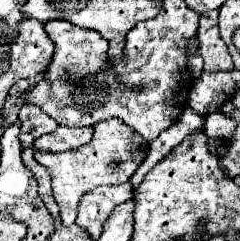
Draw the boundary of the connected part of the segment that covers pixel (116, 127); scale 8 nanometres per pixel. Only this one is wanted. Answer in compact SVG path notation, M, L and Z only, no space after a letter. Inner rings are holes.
M107 119L103 123L97 123L93 129L95 129L95 133L93 133L91 143L87 143L79 149L71 149L71 151L63 151L63 153L47 153L47 151L35 149L37 163L47 167L51 173L53 197L59 205L63 225L71 225L75 221L77 203L85 193L89 193L91 189L95 189L99 185L115 185L115 183L129 181L149 151L149 143L143 141L143 137L139 133L135 133L135 129L123 125L119 119ZM113 161L117 161L119 167L115 171L107 171L107 167Z

